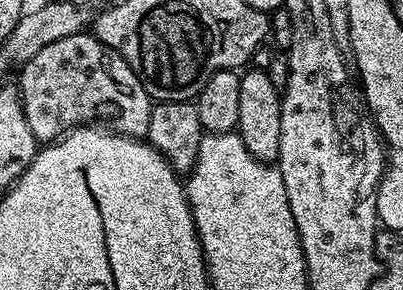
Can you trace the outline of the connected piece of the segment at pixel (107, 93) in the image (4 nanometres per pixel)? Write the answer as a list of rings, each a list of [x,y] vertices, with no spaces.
[[[83,31],[68,35],[68,39],[48,43],[48,47],[36,51],[36,55],[21,66],[20,73],[22,75],[16,79],[16,84],[22,93],[24,115],[28,118],[28,127],[32,127],[32,135],[36,135],[40,143],[56,141],[63,133],[87,123],[109,127],[123,137],[145,138],[152,98],[125,59],[94,37],[93,32]]]

